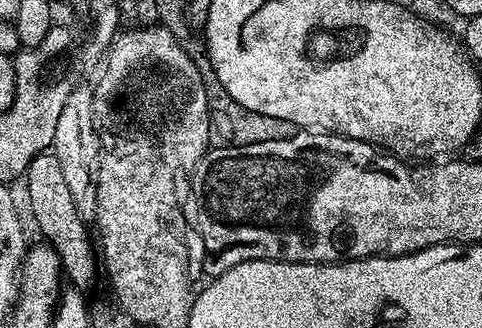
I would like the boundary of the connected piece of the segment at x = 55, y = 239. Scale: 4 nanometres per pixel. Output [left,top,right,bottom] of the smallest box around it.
[23,150,99,290]

